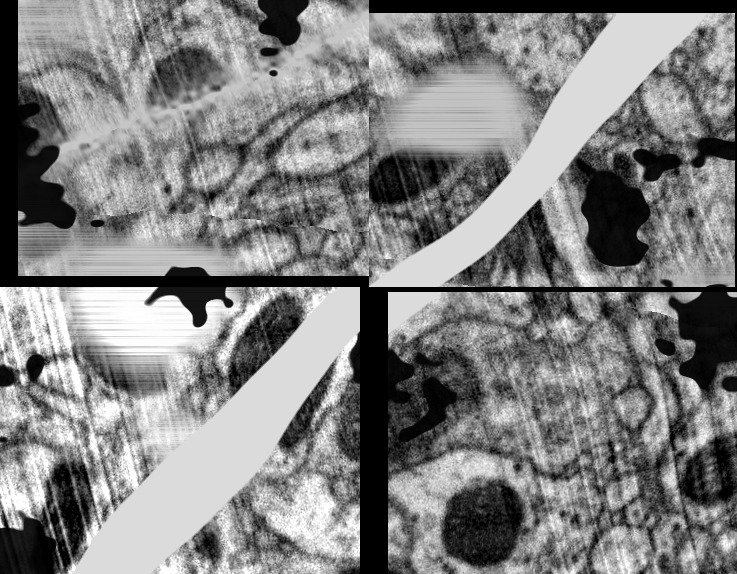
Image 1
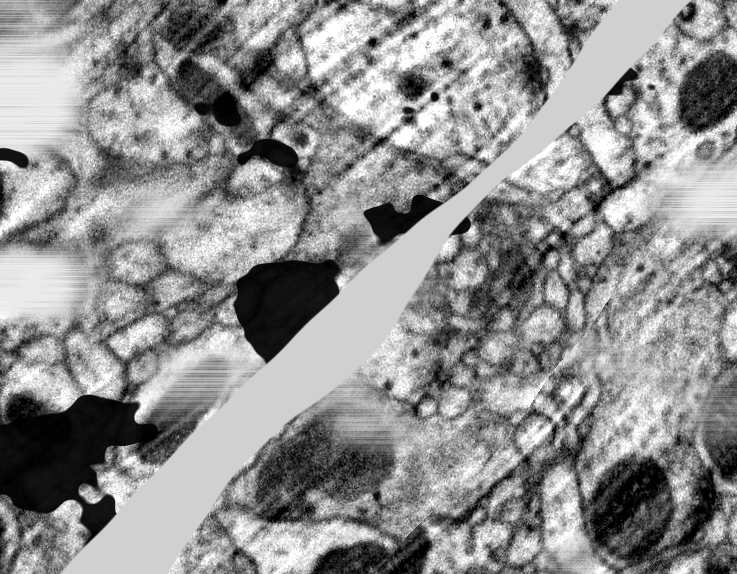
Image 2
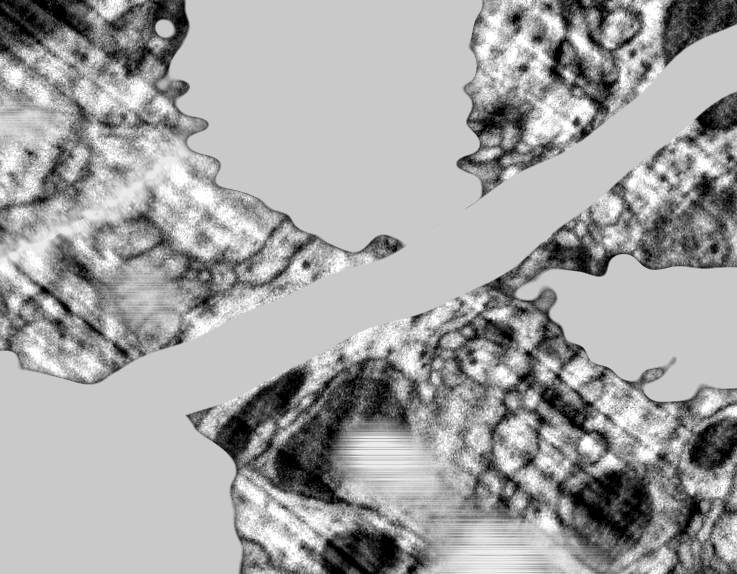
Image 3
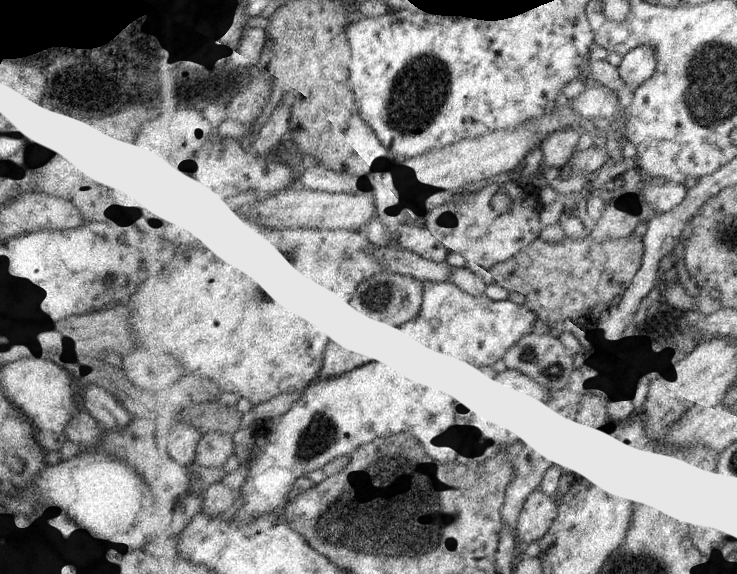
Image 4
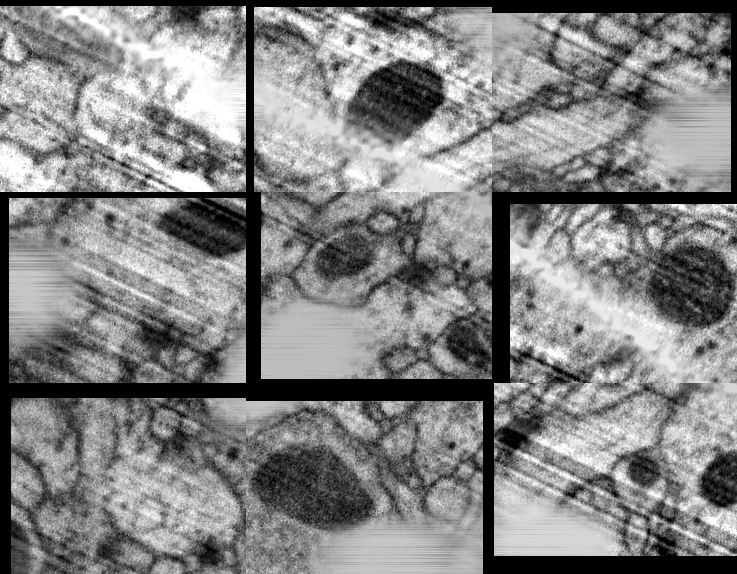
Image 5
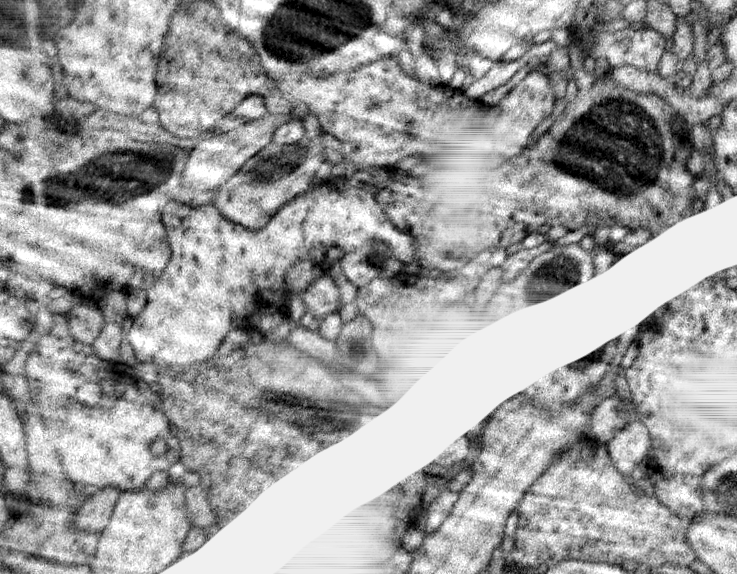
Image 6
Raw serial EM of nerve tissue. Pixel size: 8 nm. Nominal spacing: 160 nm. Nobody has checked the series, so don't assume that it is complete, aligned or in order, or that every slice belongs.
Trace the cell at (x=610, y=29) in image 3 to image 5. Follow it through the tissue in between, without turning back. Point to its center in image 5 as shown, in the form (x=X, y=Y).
(x=690, y=32)

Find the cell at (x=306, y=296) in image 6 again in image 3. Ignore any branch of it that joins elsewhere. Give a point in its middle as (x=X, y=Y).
(x=491, y=363)

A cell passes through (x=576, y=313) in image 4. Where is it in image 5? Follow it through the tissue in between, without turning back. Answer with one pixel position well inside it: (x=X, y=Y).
(x=705, y=298)

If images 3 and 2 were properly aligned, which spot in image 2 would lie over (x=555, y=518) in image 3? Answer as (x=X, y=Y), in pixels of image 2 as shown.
(x=574, y=510)

